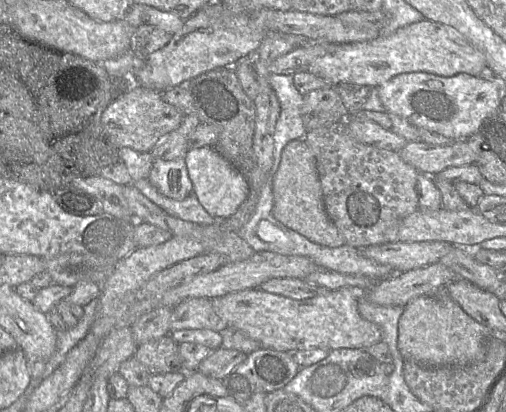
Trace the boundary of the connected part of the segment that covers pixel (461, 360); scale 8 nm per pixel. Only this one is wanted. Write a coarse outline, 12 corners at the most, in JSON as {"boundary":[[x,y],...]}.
{"boundary":[[445,292],[410,300],[398,324],[405,361],[481,361],[489,330]]}

